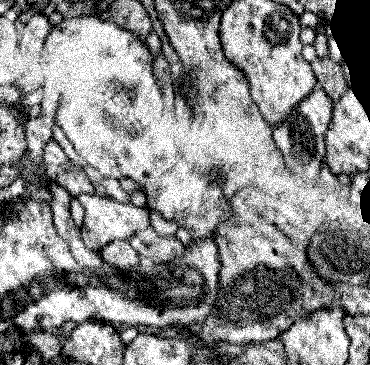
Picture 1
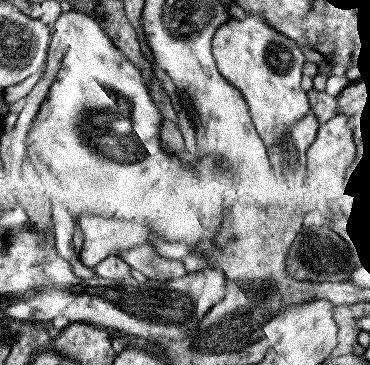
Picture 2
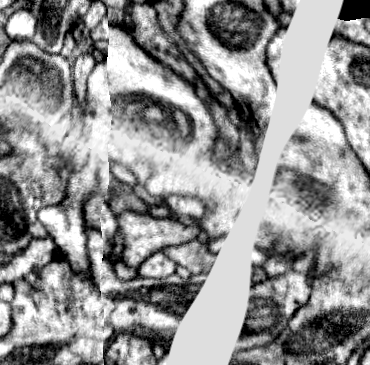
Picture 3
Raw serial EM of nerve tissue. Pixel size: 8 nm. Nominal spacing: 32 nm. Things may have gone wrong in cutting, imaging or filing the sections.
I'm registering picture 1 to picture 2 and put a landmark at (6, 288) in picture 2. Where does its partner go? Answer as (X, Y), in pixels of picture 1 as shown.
(10, 285)

